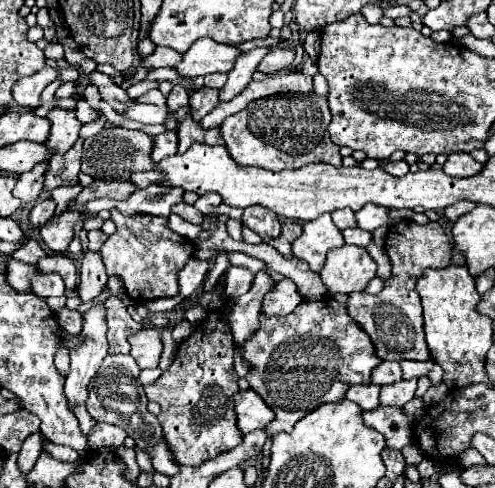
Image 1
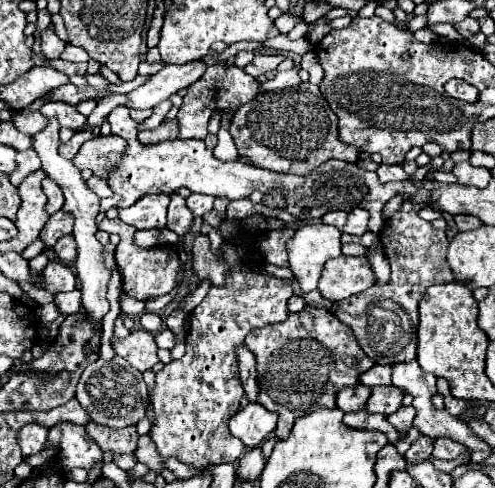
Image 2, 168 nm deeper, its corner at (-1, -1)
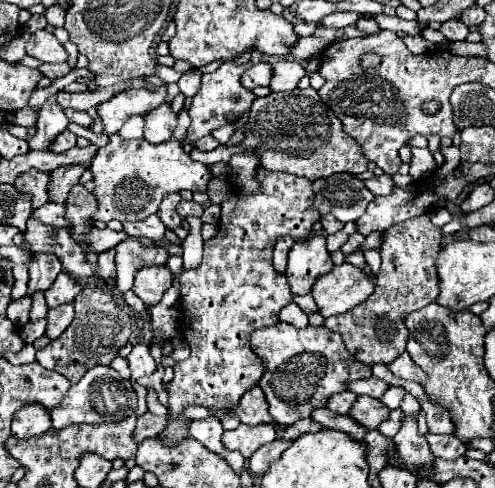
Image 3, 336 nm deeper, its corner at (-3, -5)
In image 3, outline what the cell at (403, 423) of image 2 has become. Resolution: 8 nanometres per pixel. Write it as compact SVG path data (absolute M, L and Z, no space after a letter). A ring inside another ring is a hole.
M393 410L393 412L389 414L389 418L379 424L377 430L379 430L385 438L393 438L393 436L399 432L399 428L401 428L401 416L403 416L401 410Z

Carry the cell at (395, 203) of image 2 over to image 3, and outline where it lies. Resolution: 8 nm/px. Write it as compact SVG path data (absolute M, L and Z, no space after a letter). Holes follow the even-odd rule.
M381 174L379 178L375 176L375 178L365 180L365 186L367 186L367 190L371 190L373 196L387 196L387 194L393 192L393 186L395 186L395 184L393 184L391 176Z

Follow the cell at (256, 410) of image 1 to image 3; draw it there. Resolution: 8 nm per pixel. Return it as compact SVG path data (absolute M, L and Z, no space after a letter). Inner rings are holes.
M239 424L239 428L231 430L231 432L223 432L221 442L227 450L237 450L243 454L245 460L251 458L251 454L263 446L269 444L277 438L275 426L273 424L259 424L259 426L247 426L247 424Z

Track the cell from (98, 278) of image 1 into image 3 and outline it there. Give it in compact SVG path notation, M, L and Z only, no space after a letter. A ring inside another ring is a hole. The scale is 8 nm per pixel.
M63 304L57 306L53 310L49 310L47 314L47 336L53 342L55 338L59 338L63 334L63 330L67 330L67 326L73 320L73 304Z

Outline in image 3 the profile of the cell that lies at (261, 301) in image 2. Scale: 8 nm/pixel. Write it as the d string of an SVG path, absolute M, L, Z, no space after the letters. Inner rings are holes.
M259 168L255 172L259 180L259 190L255 194L245 194L241 190L233 190L231 196L221 202L221 220L217 224L217 234L205 242L203 262L197 270L183 270L179 280L179 308L183 312L183 338L191 348L191 356L185 362L175 366L175 376L169 382L169 426L161 432L161 440L167 446L175 446L183 438L187 438L189 420L181 416L181 412L195 404L207 406L213 414L225 414L233 408L239 398L259 384L263 376L263 362L249 348L249 336L257 328L275 326L279 322L279 310L293 302L293 294L289 290L285 274L279 274L271 266L271 252L275 240L279 236L299 236L299 240L311 234L313 224L321 218L313 208L313 188L305 178L295 178L287 172L269 172Z

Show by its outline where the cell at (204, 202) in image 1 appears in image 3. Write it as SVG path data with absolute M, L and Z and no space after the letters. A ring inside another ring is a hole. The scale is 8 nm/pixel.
M183 200L183 202L179 202L177 210L179 210L181 218L187 218L187 216L201 216L201 214L203 214L203 208L201 208L197 202L193 202L193 200L189 200L189 202Z

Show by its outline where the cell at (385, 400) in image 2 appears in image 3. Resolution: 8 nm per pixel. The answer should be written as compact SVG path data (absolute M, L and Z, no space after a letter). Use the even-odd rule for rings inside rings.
M357 396L355 406L351 406L349 410L349 418L355 418L355 422L359 422L367 430L375 430L383 420L387 420L389 412L391 410L379 400L371 396Z

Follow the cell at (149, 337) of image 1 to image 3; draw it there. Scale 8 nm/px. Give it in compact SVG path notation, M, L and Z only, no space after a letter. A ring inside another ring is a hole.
M145 344L133 346L127 362L129 362L129 368L131 368L131 374L133 374L131 378L133 380L137 380L141 376L149 376L157 370L157 364L155 364L155 360L149 352L149 346L145 346Z

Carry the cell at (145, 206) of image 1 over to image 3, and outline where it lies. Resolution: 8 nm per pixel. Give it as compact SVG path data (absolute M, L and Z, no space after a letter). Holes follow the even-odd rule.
M153 214L153 216L149 216L149 218L145 218L145 220L139 220L139 222L125 222L125 224L123 224L123 230L125 230L129 236L135 236L135 238L145 236L145 238L149 238L149 240L153 240L153 242L161 242L161 240L163 240L163 232L165 232L167 228L165 228L163 222L159 220L159 216Z

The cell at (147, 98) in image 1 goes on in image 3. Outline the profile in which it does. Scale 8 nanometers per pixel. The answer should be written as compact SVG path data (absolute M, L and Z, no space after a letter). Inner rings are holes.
M131 116L121 128L119 128L121 138L141 138L143 136L143 118L141 116Z

